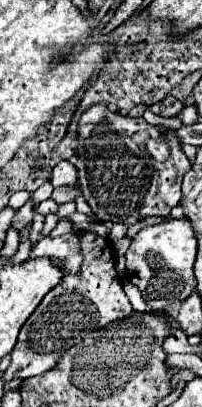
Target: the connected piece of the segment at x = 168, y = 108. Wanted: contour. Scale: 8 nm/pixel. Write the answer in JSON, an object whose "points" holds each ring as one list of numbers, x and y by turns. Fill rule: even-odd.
{"points":[[167,96,167,98,163,98,161,102,149,106,149,110,151,110,153,114,159,114,159,116,175,116,181,108,183,108,183,102,179,102,179,100,173,98,173,96]]}

